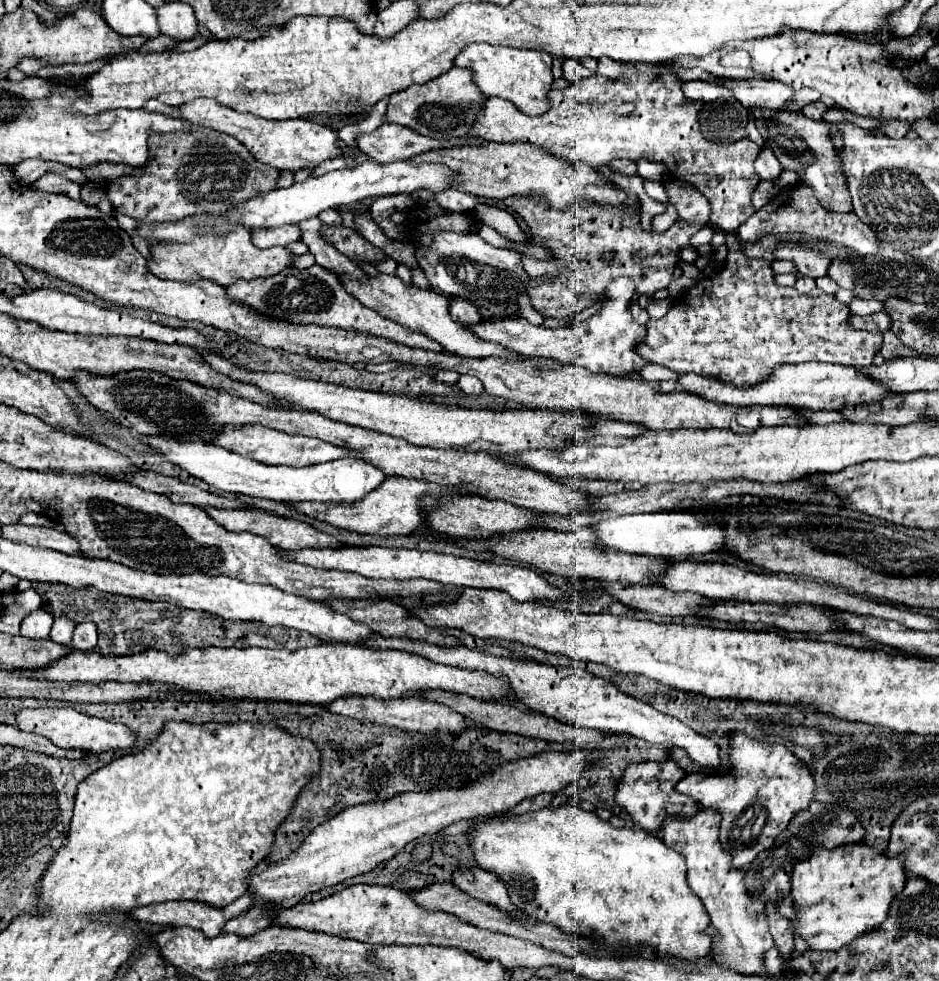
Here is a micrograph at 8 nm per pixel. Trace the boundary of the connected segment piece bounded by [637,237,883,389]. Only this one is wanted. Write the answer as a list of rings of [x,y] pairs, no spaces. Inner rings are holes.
[[[733,237],[727,239],[727,247],[729,253],[725,257],[725,265],[719,271],[703,275],[693,287],[683,291],[665,317],[657,321],[649,319],[647,337],[637,345],[637,353],[643,359],[669,367],[679,375],[707,375],[739,389],[763,383],[763,379],[773,373],[773,367],[785,363],[833,361],[853,367],[869,367],[873,363],[873,357],[883,345],[883,335],[849,327],[851,311],[835,295],[827,295],[819,289],[803,295],[795,287],[779,287],[773,283],[771,263],[765,261],[765,257],[747,257],[743,247]]]

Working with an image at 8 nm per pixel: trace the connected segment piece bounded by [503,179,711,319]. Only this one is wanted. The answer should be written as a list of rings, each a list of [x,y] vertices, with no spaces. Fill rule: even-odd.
[[[669,179],[665,183],[669,203],[677,209],[679,219],[665,233],[645,233],[641,229],[639,217],[627,211],[599,209],[599,211],[555,211],[537,203],[535,199],[509,197],[503,203],[521,215],[531,229],[531,243],[547,247],[557,261],[565,261],[567,267],[561,275],[547,275],[535,281],[527,293],[533,307],[543,317],[565,319],[589,307],[589,301],[603,293],[605,285],[613,279],[625,275],[633,279],[637,295],[653,295],[671,283],[679,251],[689,246],[689,237],[709,223],[709,201],[689,183],[679,179]]]

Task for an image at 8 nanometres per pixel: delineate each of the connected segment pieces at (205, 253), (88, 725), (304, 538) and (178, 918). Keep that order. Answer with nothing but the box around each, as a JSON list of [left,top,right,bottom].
[[149,227,297,285],[17,707,137,753],[205,507,345,549],[133,895,251,937]]

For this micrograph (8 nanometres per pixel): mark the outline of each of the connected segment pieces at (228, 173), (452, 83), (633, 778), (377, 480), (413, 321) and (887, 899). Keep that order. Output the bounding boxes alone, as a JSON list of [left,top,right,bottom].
[[107,125,279,221],[385,67,485,137],[615,761,699,831],[147,437,385,501],[343,275,551,361],[789,843,905,951]]

